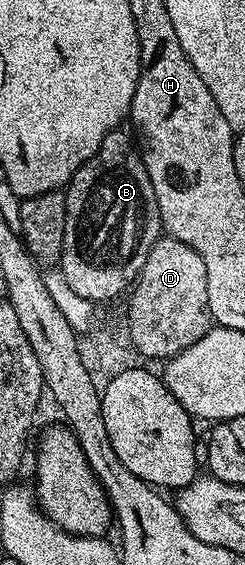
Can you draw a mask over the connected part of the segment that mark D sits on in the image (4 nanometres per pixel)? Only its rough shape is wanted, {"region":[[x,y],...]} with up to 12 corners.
{"region":[[158,237],[129,296],[129,343],[165,362],[212,327],[208,270]]}

